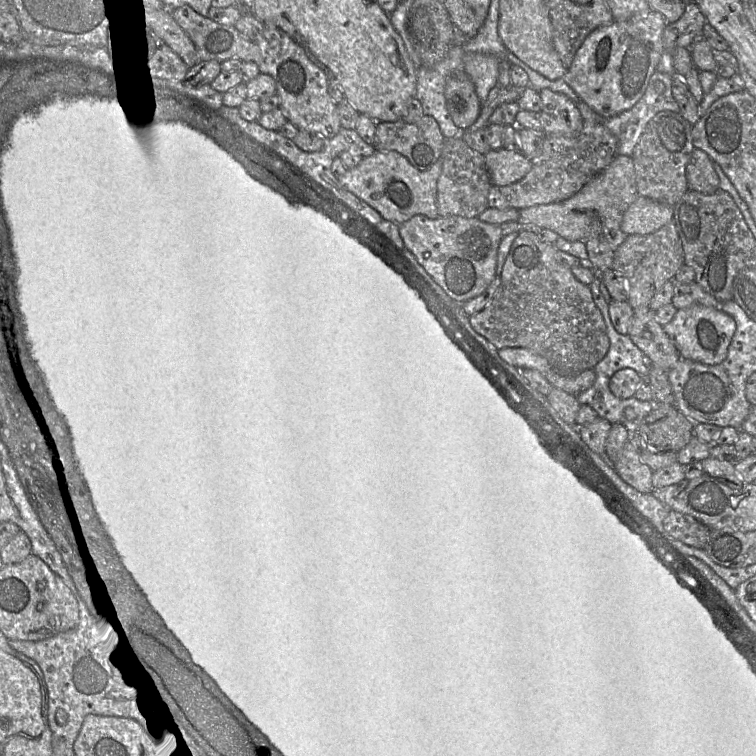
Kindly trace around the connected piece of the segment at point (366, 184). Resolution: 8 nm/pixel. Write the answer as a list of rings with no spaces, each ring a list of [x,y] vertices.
[[[375,151],[338,178],[340,184],[374,208],[386,220],[402,224],[415,215],[430,219],[440,217],[437,204],[437,181],[443,169],[442,153],[427,170],[419,170],[397,151]]]

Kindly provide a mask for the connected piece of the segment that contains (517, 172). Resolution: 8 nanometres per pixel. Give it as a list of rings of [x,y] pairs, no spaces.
[[[504,148],[490,150],[485,155],[485,163],[491,180],[495,186],[513,184],[531,170],[532,161],[520,151]]]

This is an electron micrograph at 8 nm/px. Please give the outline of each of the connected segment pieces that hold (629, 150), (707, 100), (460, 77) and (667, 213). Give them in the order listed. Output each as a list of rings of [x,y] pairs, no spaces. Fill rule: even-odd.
[[[656,70],[650,77],[649,84],[643,96],[629,110],[626,110],[616,116],[604,117],[598,113],[597,116],[602,118],[602,125],[608,128],[617,138],[617,155],[632,156],[634,148],[642,136],[650,120],[661,111],[680,112],[680,107],[672,94],[672,76],[667,73]],[[660,81],[664,84],[664,91],[658,93],[655,90],[655,84]]]
[[[700,71],[699,80],[705,93],[701,102],[698,103],[698,112],[700,117],[703,116],[707,109],[712,105],[712,103],[720,97],[730,94],[732,92],[745,90],[744,81],[740,77],[740,75],[735,72],[724,72],[719,75],[715,72]]]
[[[464,70],[452,72],[446,78],[444,95],[454,124],[468,129],[478,118],[482,106],[469,75]]]
[[[639,196],[624,213],[621,230],[627,235],[647,235],[673,220],[674,207]]]

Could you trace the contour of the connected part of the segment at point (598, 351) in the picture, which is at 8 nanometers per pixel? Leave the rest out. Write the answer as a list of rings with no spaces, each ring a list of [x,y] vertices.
[[[521,231],[513,242],[500,275],[501,284],[491,302],[470,316],[474,331],[497,349],[521,347],[545,357],[551,367],[563,376],[575,376],[594,367],[606,356],[610,339],[603,315],[595,304],[590,286],[577,280],[572,269],[559,264],[554,244],[541,241],[537,234]]]

